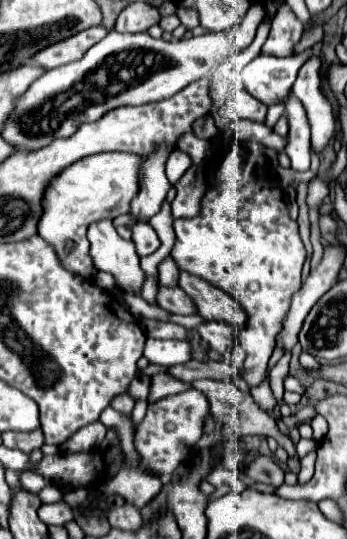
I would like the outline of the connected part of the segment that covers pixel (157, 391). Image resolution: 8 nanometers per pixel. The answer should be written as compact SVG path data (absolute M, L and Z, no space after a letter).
M158 373L152 377L152 383L150 383L150 395L148 395L148 403L156 403L164 397L170 397L170 395L176 395L176 393L182 393L190 389L188 383L168 375L168 373Z

